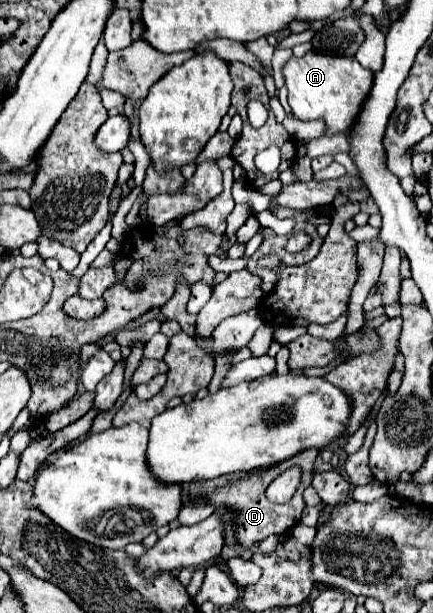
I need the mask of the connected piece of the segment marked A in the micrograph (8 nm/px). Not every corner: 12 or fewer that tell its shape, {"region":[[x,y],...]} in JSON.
{"region":[[308,52],[284,66],[288,104],[350,136],[374,74]]}

